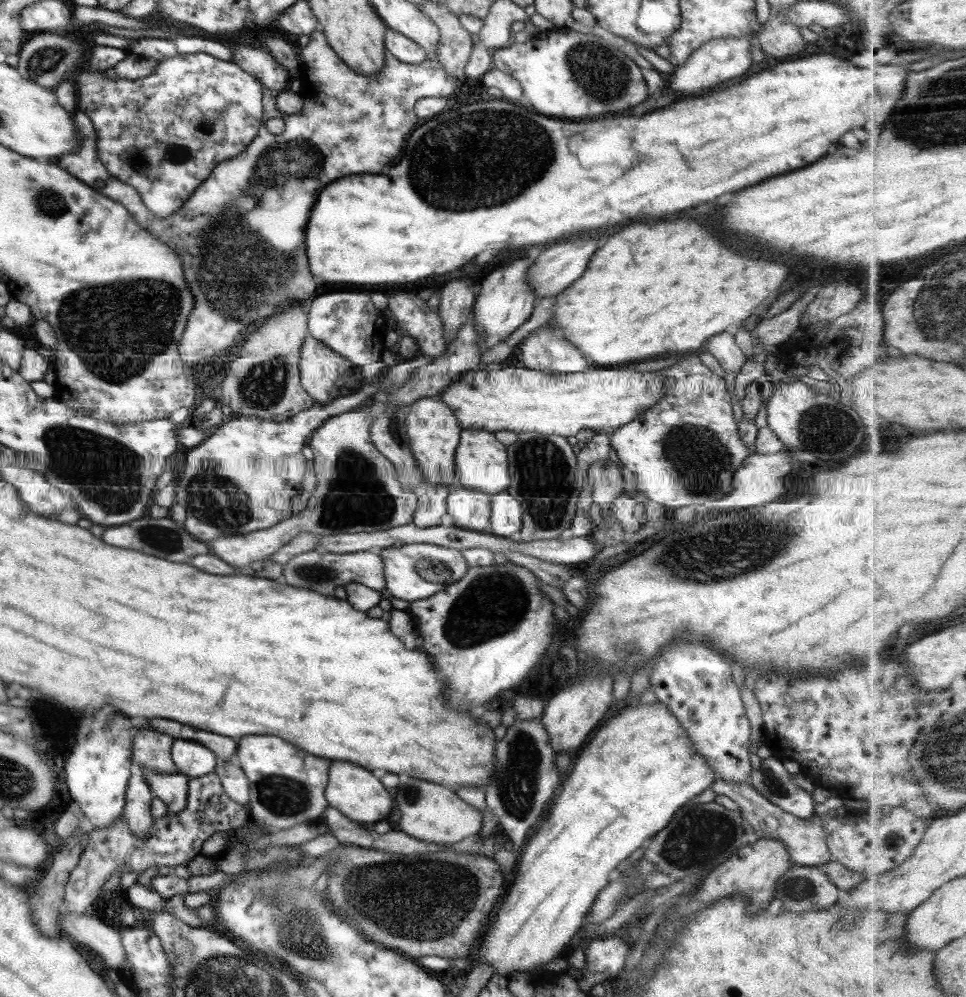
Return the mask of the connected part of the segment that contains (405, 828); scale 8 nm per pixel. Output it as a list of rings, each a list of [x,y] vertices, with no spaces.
[[[410,778],[408,784],[396,792],[394,802],[400,810],[400,822],[398,822],[400,830],[412,838],[418,838],[424,842],[454,844],[468,836],[474,836],[482,828],[483,813],[476,812],[472,806],[468,806],[464,800],[460,800],[452,790],[438,786],[438,784]]]

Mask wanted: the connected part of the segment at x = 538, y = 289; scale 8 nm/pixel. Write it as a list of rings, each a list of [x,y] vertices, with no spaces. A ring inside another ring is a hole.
[[[578,237],[568,242],[558,242],[541,248],[542,252],[534,254],[533,263],[527,270],[528,285],[534,289],[537,299],[550,298],[556,294],[560,294],[564,288],[570,286],[570,282],[578,280],[584,270],[586,270],[586,262],[590,260],[590,256],[600,248],[602,241],[600,239],[592,239],[591,237]]]

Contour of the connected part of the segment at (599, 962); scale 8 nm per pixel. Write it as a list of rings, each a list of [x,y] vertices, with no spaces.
[[[606,936],[588,942],[584,951],[586,966],[583,972],[604,974],[615,980],[625,967],[631,947],[618,936]]]

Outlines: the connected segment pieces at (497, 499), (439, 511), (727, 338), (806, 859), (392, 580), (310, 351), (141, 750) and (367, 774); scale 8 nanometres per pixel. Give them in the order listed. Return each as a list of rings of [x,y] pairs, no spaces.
[[[508,492],[492,495],[491,499],[491,533],[509,538],[511,534],[522,529],[522,505]]]
[[[427,486],[418,493],[414,526],[418,528],[434,528],[440,526],[442,516],[447,513],[447,497],[450,495],[449,486]]]
[[[726,331],[708,341],[706,350],[716,358],[719,368],[724,369],[727,374],[737,374],[747,361],[736,344],[734,335]]]
[[[716,780],[711,788],[720,796],[728,796],[736,802],[743,820],[747,821],[759,838],[773,838],[785,844],[792,862],[797,866],[822,868],[833,860],[826,842],[825,828],[821,817],[814,814],[810,818],[801,819],[784,812],[769,800],[766,800],[752,785],[746,783],[727,783],[725,780]]]
[[[427,542],[404,544],[399,548],[394,546],[384,549],[378,556],[382,558],[385,566],[385,588],[394,598],[408,600],[410,603],[426,599],[435,592],[448,588],[448,585],[456,584],[456,581],[464,577],[469,569],[460,551]]]
[[[306,335],[300,353],[301,385],[317,404],[328,404],[335,398],[353,395],[362,384],[362,367],[340,356],[312,335]]]
[[[140,727],[133,739],[132,762],[140,768],[148,768],[159,773],[174,774],[177,771],[171,748],[175,738],[160,734],[152,727]]]
[[[332,761],[329,771],[329,784],[325,788],[326,800],[330,807],[336,808],[350,820],[362,823],[367,827],[373,827],[377,822],[386,820],[394,808],[392,796],[386,792],[386,788],[380,784],[378,778],[378,773],[364,770],[356,764]]]

